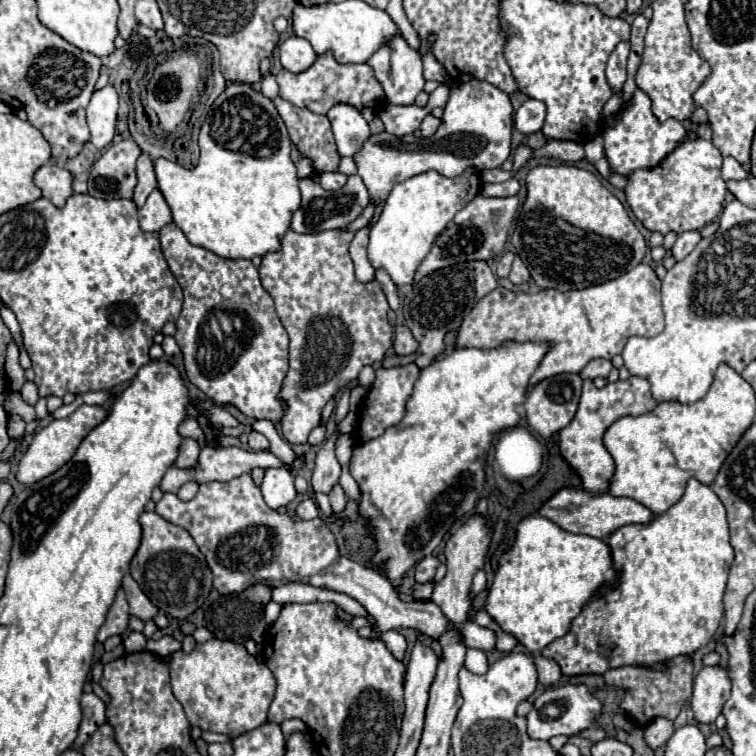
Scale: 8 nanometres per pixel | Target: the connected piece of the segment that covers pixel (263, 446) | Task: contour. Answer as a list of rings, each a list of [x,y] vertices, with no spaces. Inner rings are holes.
[[[250,432],[250,434],[248,434],[248,446],[250,446],[252,450],[268,450],[268,448],[270,448],[270,442],[268,442],[268,438],[266,438],[264,434],[260,434],[260,432]]]

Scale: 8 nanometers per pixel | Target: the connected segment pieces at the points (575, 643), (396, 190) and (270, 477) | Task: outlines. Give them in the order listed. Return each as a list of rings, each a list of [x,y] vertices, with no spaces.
[[[696,478],[688,480],[684,496],[664,514],[654,516],[648,524],[628,524],[608,536],[612,550],[612,568],[618,572],[614,586],[604,586],[596,600],[590,600],[572,620],[566,636],[556,638],[542,650],[544,658],[560,664],[564,676],[604,674],[610,666],[656,664],[680,654],[692,654],[706,646],[724,614],[724,590],[728,570],[734,560],[734,550],[728,542],[726,510],[714,490]]]
[[[466,168],[466,172],[456,178],[446,178],[434,170],[428,170],[394,186],[386,198],[380,220],[370,230],[368,260],[372,266],[382,266],[396,286],[412,284],[414,274],[430,252],[436,236],[446,228],[456,212],[480,194],[480,188],[480,172],[476,168]]]
[[[268,468],[260,488],[262,488],[262,496],[266,504],[274,510],[284,508],[296,498],[294,474],[288,472],[286,468]]]

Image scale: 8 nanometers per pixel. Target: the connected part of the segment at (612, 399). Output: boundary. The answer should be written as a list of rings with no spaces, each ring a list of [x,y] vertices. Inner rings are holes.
[[[632,376],[630,380],[622,382],[618,380],[616,384],[608,384],[606,388],[598,390],[592,380],[584,380],[584,390],[580,396],[580,404],[578,404],[578,412],[574,416],[574,420],[560,432],[562,440],[560,440],[560,448],[562,448],[562,456],[566,458],[566,462],[580,474],[582,478],[582,486],[590,492],[606,492],[608,490],[608,478],[614,472],[614,460],[608,454],[608,450],[602,444],[602,434],[604,430],[616,422],[620,416],[638,416],[644,412],[650,412],[658,402],[654,400],[652,392],[650,392],[650,382],[646,378],[640,376]],[[634,392],[634,402],[632,404],[622,404],[622,398]]]

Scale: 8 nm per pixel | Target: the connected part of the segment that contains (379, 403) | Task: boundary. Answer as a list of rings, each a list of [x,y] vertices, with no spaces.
[[[408,364],[408,366],[396,366],[396,368],[378,368],[376,370],[376,380],[370,386],[370,392],[364,400],[364,406],[360,410],[360,418],[356,424],[356,434],[362,442],[368,442],[376,436],[380,436],[386,428],[396,426],[402,416],[404,416],[404,404],[408,400],[408,396],[412,394],[412,386],[418,378],[418,368],[416,364]]]

